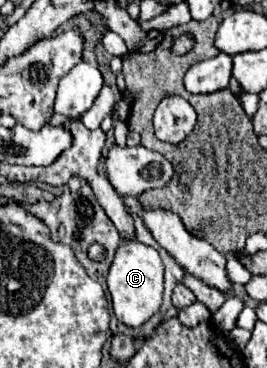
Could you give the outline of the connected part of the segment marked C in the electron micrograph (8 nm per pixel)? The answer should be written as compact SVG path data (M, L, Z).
M137 240L121 242L107 274L107 288L119 322L133 328L139 328L143 322L147 322L159 310L163 296L163 262L157 250Z

